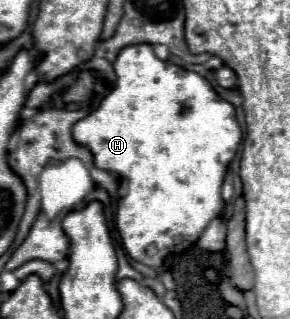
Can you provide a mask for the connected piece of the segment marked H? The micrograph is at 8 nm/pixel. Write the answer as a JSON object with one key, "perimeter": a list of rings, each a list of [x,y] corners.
{"perimeter":[[[137,44],[137,46],[127,46],[119,52],[117,60],[113,62],[113,70],[117,74],[117,80],[115,80],[115,88],[103,98],[103,102],[99,104],[97,110],[93,110],[89,116],[85,116],[83,120],[79,120],[75,126],[73,126],[73,136],[79,144],[85,144],[93,156],[95,156],[95,164],[103,170],[109,170],[109,172],[115,172],[119,174],[121,178],[125,178],[129,182],[127,186],[127,194],[119,200],[119,210],[117,210],[117,228],[119,228],[119,234],[121,234],[121,240],[123,240],[123,246],[127,248],[129,256],[145,266],[151,266],[151,268],[161,268],[163,266],[163,260],[169,256],[169,254],[177,254],[177,252],[183,252],[187,250],[189,246],[193,246],[197,242],[197,238],[203,234],[203,230],[207,228],[207,224],[223,212],[225,204],[223,204],[223,198],[221,198],[221,186],[225,182],[225,176],[227,176],[227,170],[237,154],[237,148],[241,144],[241,128],[239,128],[239,122],[237,122],[237,116],[235,116],[235,108],[233,104],[221,100],[217,96],[217,92],[211,88],[211,84],[195,74],[195,72],[189,72],[181,66],[175,66],[175,64],[169,64],[169,62],[163,62],[155,56],[153,52],[153,46],[151,44]]]}

